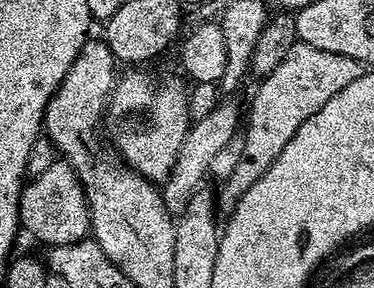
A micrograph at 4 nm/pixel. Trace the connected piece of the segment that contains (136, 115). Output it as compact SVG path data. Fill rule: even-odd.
M132 67L129 69L132 69L129 71L129 73L121 72L119 76L117 76L116 83L112 87L112 96L108 99L108 108L106 110L106 129L108 125L109 131L112 132L112 141L114 144L116 144L117 151L121 153L121 155L119 154L119 156L122 158L123 164L127 166L127 168L133 169L136 173L141 173L142 176L144 176L148 181L151 181L153 183L162 183L170 175L170 171L174 167L174 159L178 155L178 151L182 147L182 143L186 139L186 135L188 134L190 128L190 122L188 119L189 86L187 84L184 85L185 78L183 76L180 76L181 78L164 77L161 79L161 81L159 81L159 79L156 78L150 70L148 70L151 68Z

